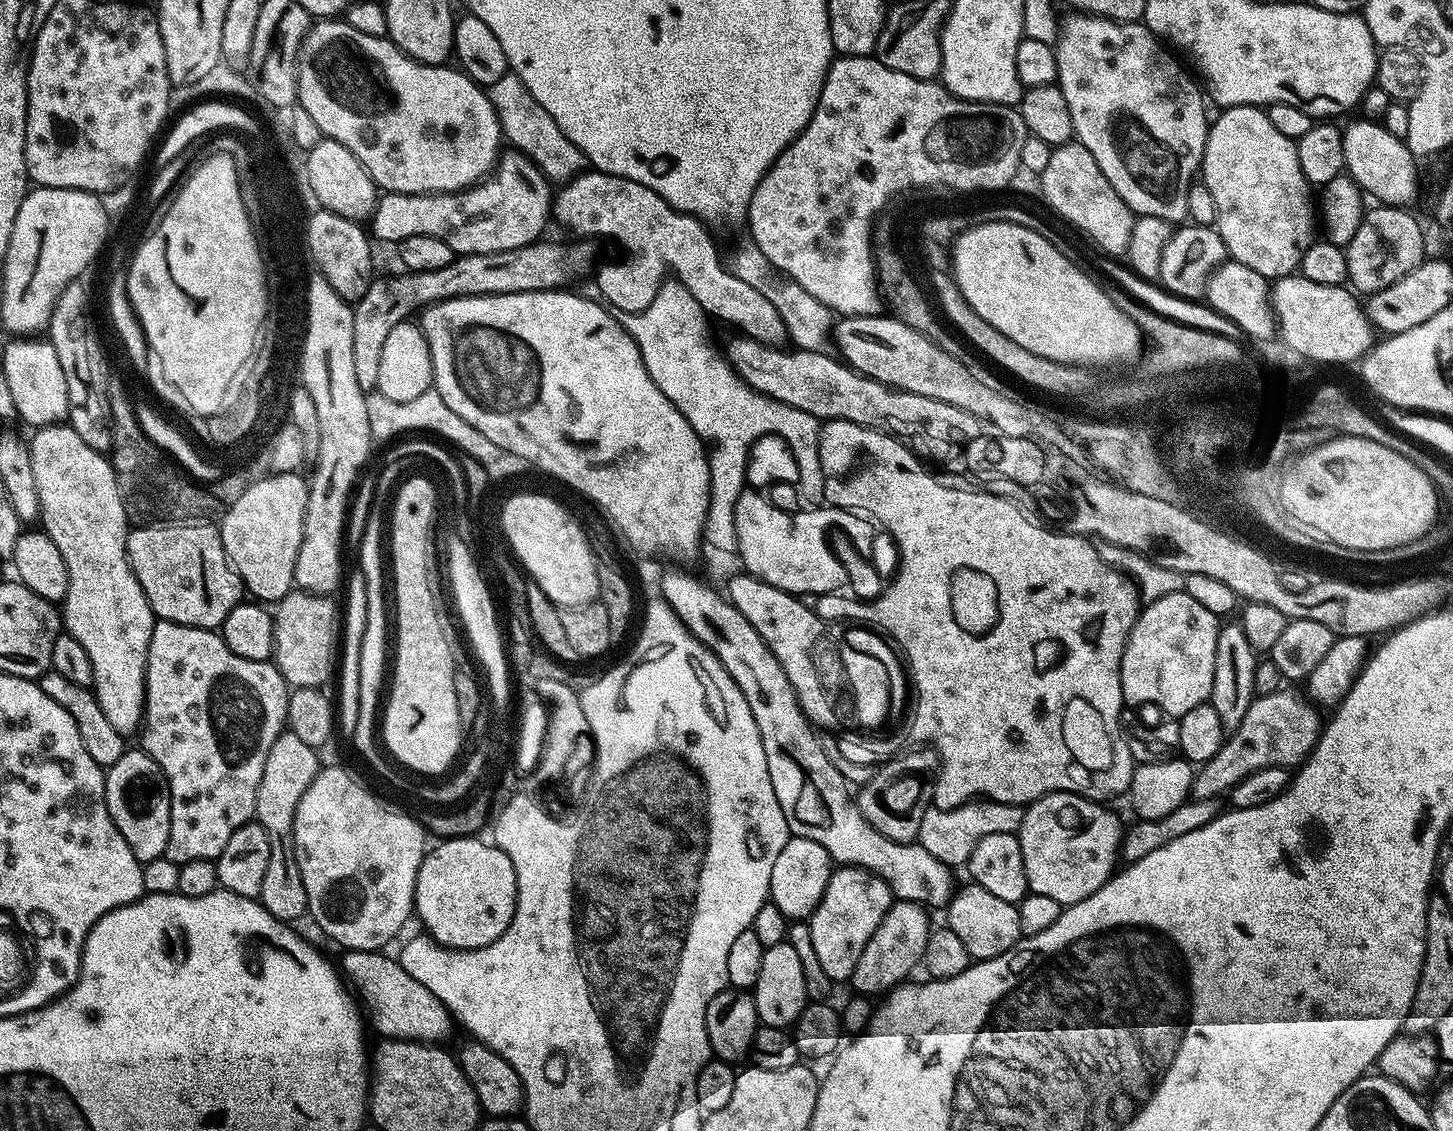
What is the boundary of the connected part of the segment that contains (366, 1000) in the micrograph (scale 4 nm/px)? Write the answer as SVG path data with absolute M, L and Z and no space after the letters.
M348 950L343 955L343 975L346 977L347 983L354 989L359 1003L366 1006L367 1023L371 1027L372 1024L376 1027L380 1038L436 1044L444 1042L444 1039L451 1034L452 1027L454 1027L452 1013L448 1011L444 1002L436 997L435 992L426 990L426 986L422 986L422 982L410 978L410 974L406 974L406 970L402 970L399 959L392 957L391 960L390 957L384 956L388 954L383 951L358 950L354 952Z

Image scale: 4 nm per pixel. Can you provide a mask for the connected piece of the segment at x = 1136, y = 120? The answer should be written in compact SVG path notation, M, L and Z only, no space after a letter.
M1072 14L1061 26L1054 47L1056 78L1066 98L1066 106L1070 106L1075 139L1094 154L1098 170L1106 174L1106 182L1114 186L1136 216L1162 218L1173 226L1187 221L1188 189L1194 183L1192 175L1201 171L1210 127L1210 116L1204 113L1206 96L1201 85L1188 77L1187 70L1143 22Z

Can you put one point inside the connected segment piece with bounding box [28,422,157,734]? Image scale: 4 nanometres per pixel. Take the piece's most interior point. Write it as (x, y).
(83, 513)

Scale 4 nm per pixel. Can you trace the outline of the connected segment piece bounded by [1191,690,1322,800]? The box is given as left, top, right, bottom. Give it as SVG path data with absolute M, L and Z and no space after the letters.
M1277 690L1265 696L1257 695L1246 710L1242 722L1231 729L1224 745L1214 758L1199 765L1192 777L1191 795L1198 800L1213 800L1219 792L1227 793L1242 778L1261 772L1264 768L1291 769L1299 765L1316 745L1322 731L1322 716L1303 695Z

